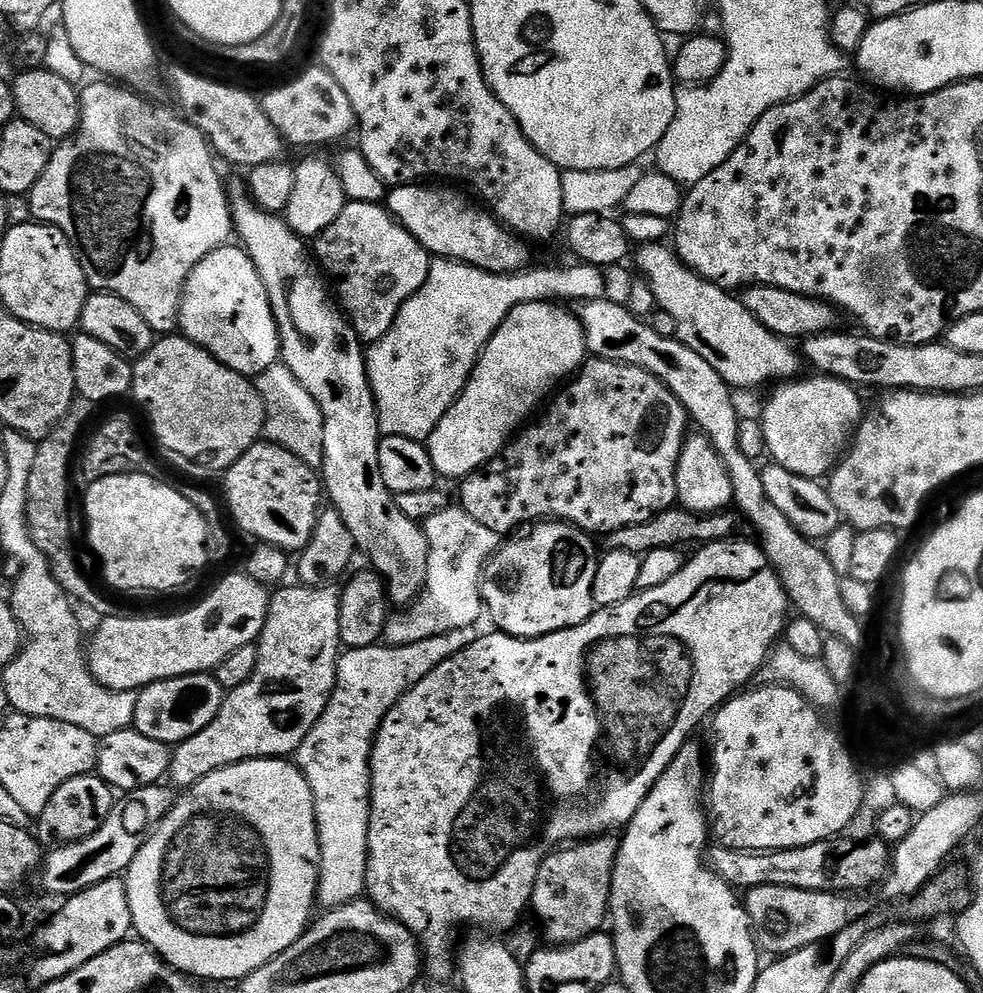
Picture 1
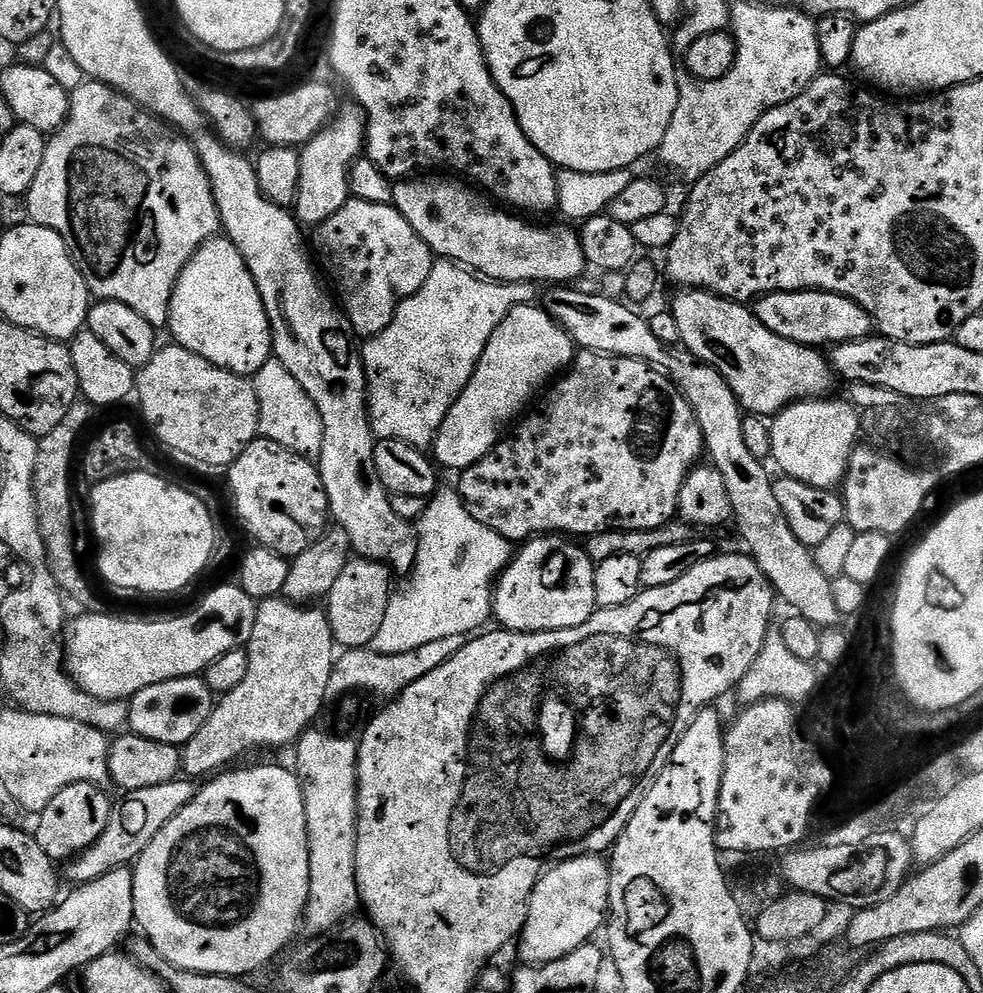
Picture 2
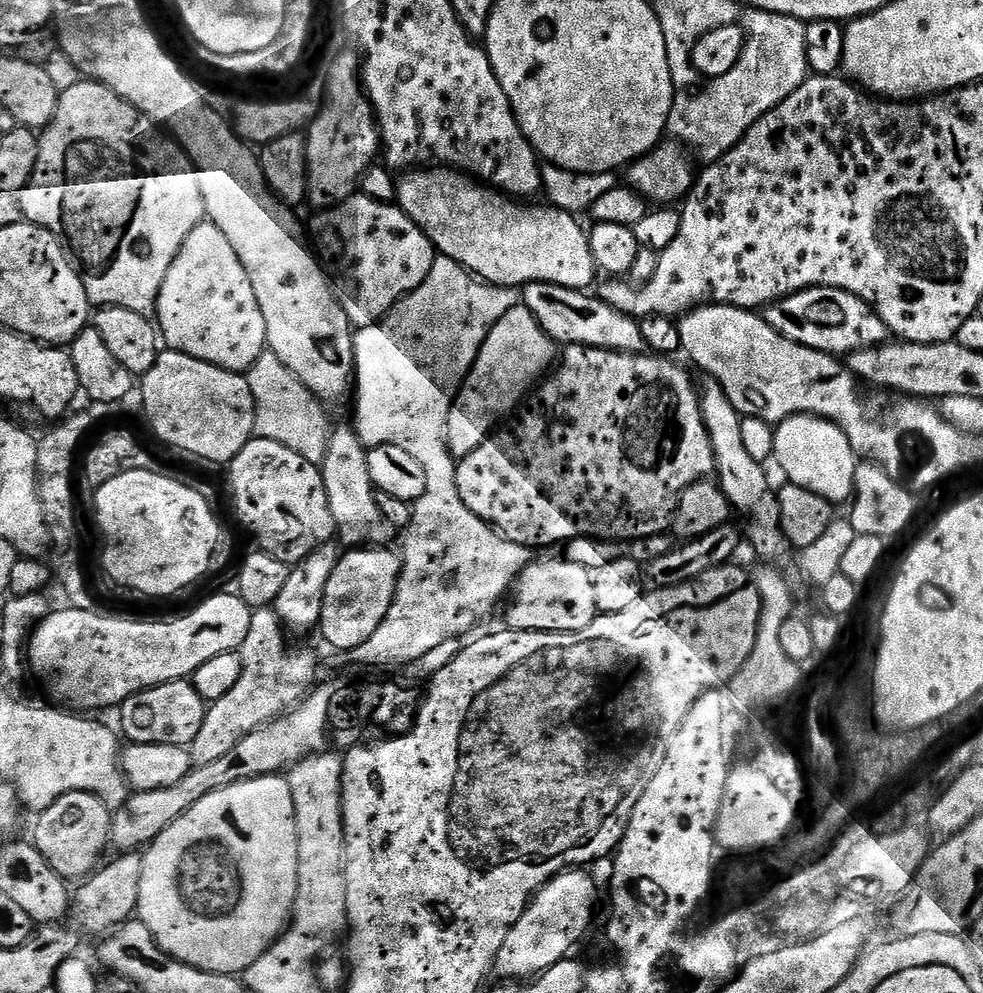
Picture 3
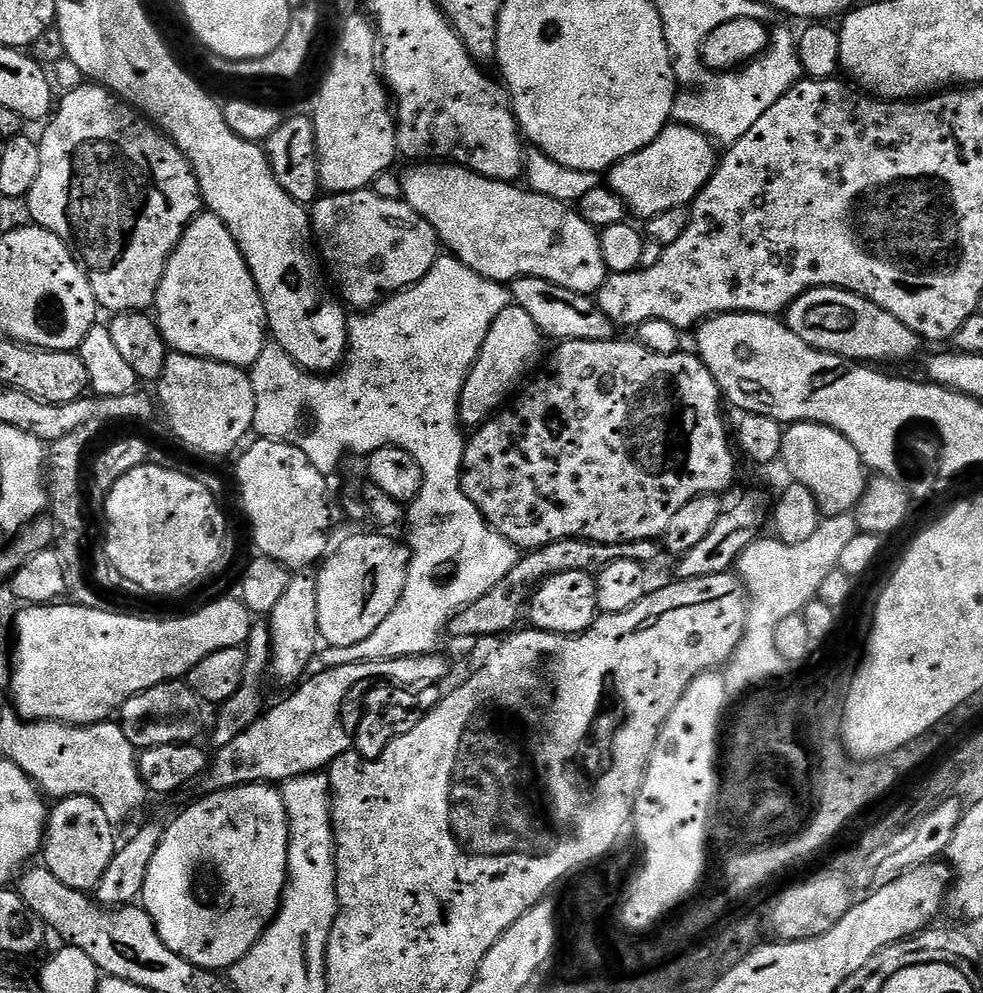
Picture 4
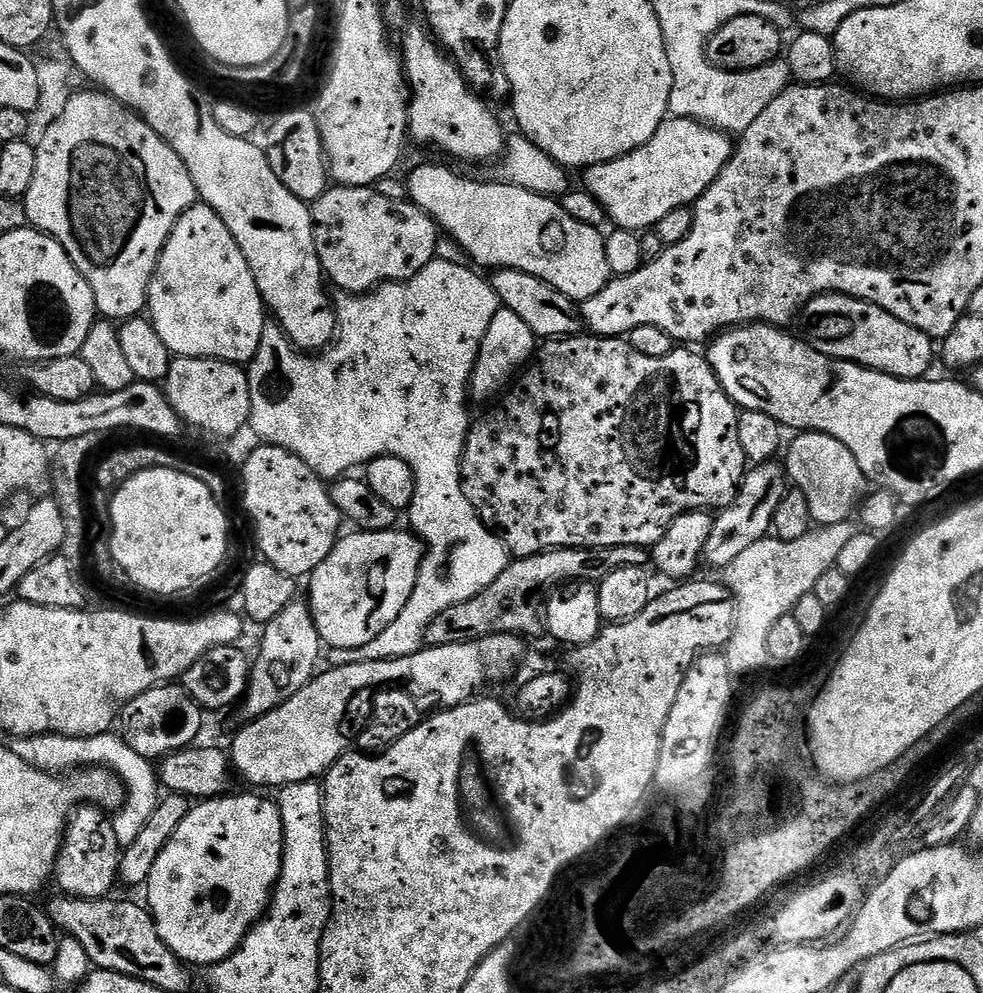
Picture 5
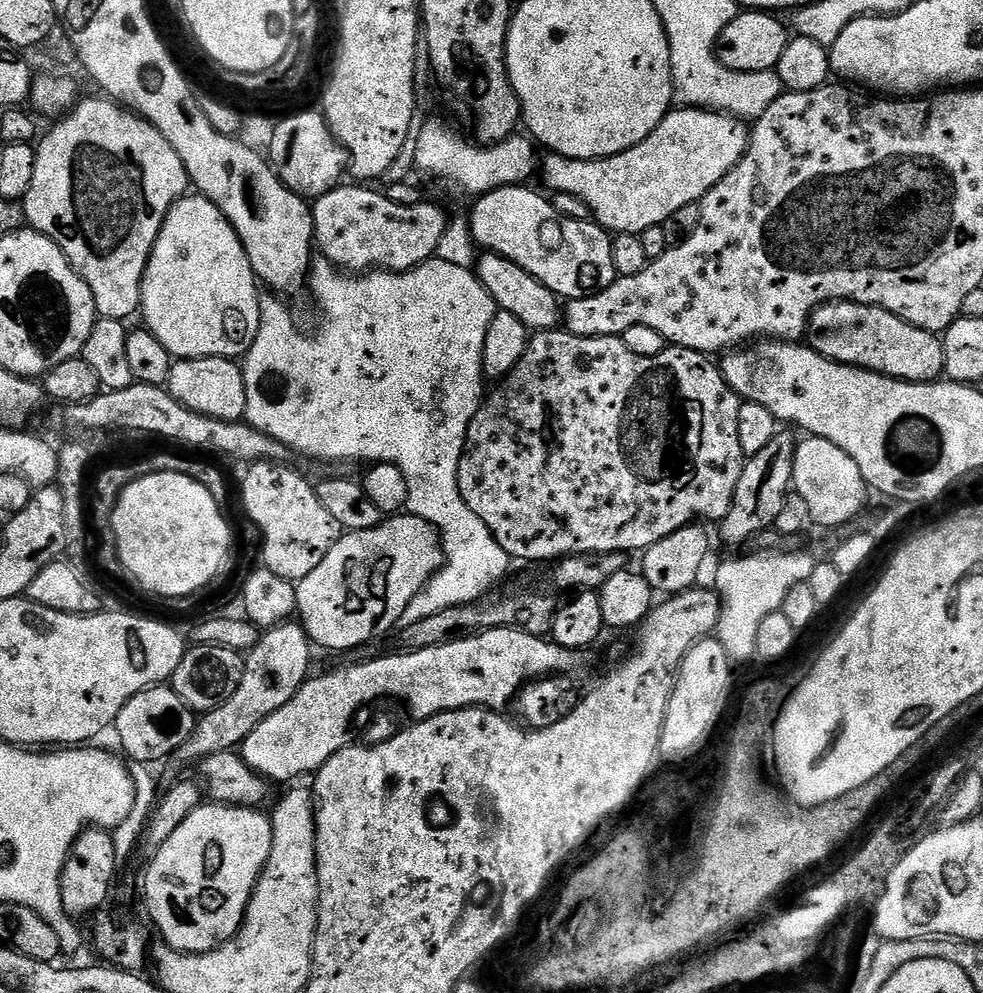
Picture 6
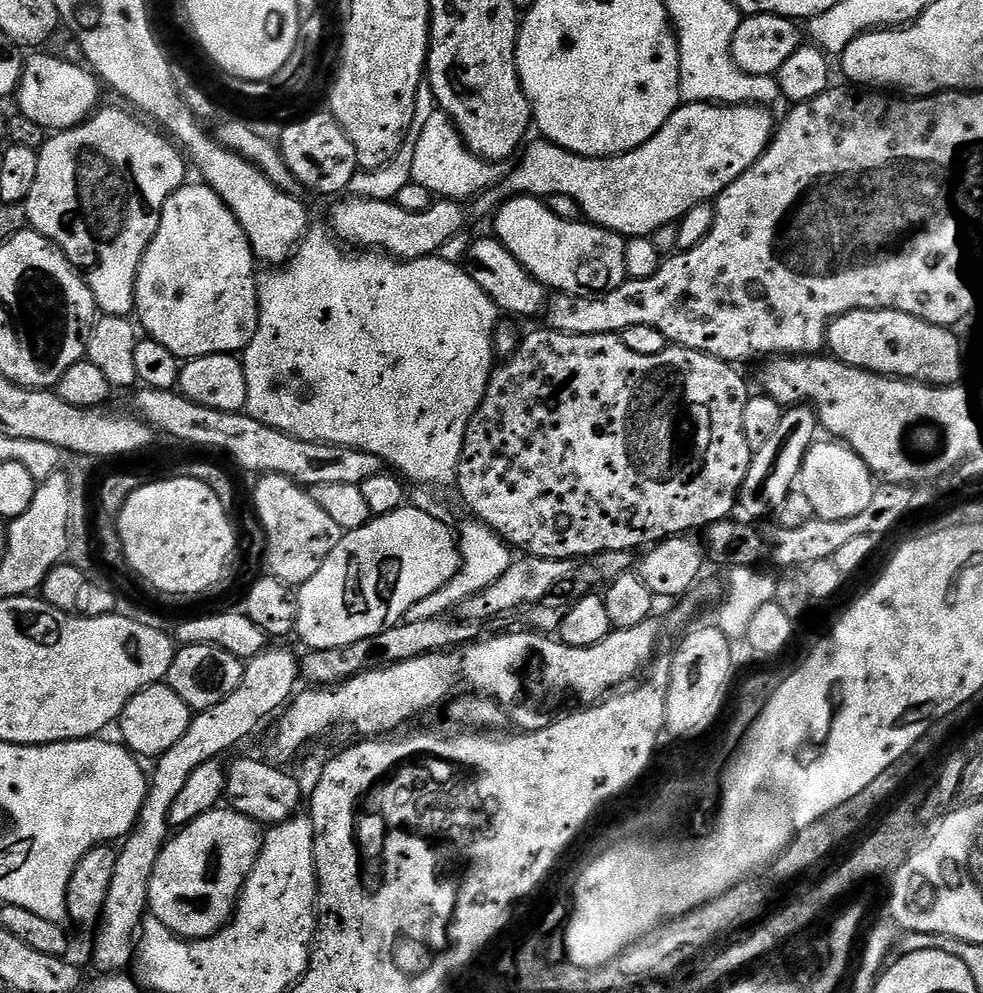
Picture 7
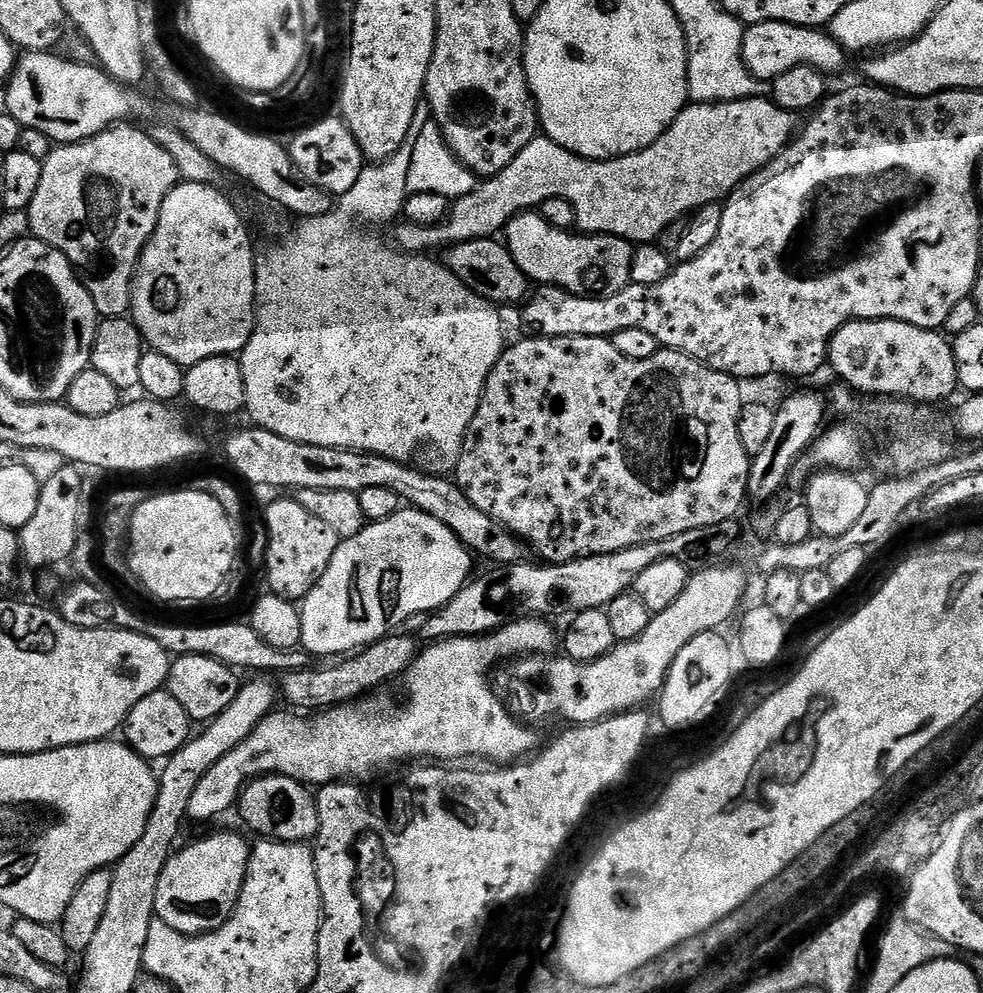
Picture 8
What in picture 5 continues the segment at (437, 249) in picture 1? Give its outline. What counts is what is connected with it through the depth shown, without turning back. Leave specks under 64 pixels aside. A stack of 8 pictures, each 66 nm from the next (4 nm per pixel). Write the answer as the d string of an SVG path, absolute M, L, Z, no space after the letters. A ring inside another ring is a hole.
M420 164L406 176L406 183L408 200L418 205L445 233L448 231L453 242L469 256L467 259L473 265L481 264L476 265L481 269L513 268L534 274L534 278L545 280L577 302L594 298L594 294L598 294L598 290L602 290L613 279L610 262L606 262L605 233L570 218L559 199L539 196L513 184L483 184L480 180L459 176L454 169L447 168L444 164Z

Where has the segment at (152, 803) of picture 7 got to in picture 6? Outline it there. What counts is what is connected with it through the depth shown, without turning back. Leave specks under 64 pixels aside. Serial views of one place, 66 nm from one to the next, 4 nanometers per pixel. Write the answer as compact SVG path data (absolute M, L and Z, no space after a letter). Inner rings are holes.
M280 623L267 629L257 639L251 651L244 656L242 682L238 682L238 690L234 690L234 694L230 694L230 698L226 698L222 706L203 713L197 719L195 730L180 747L178 760L184 764L195 765L203 762L210 754L233 751L243 744L250 730L258 726L258 722L270 718L274 710L282 710L282 706L286 706L286 702L290 702L290 698L298 694L305 680L309 679L308 667L312 664L314 648L307 632L299 623L294 623Z

